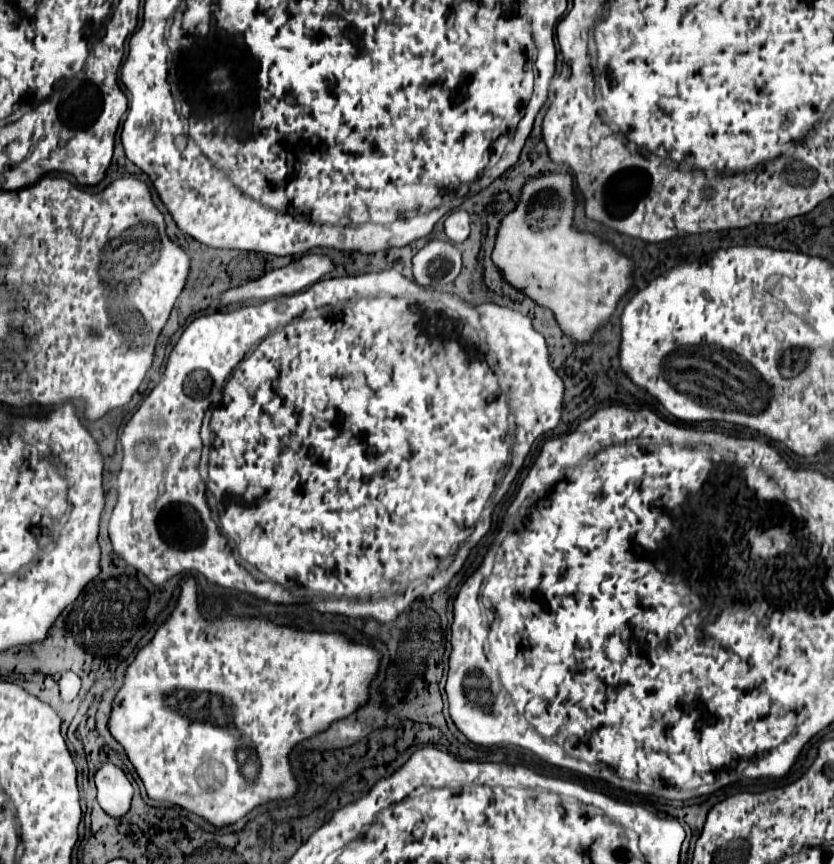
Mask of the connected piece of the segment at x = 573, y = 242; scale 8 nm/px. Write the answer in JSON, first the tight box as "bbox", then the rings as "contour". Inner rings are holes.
{"bbox":[491,172,633,342],"contour":[[[549,172],[529,178],[521,188],[521,196],[511,212],[507,212],[497,230],[495,248],[491,260],[501,272],[501,278],[529,296],[535,304],[553,312],[561,332],[573,342],[589,342],[599,328],[603,328],[613,316],[621,296],[633,286],[633,262],[619,250],[613,250],[611,242],[603,242],[595,234],[573,230],[573,214],[577,198],[573,192],[573,178],[567,172]]]}

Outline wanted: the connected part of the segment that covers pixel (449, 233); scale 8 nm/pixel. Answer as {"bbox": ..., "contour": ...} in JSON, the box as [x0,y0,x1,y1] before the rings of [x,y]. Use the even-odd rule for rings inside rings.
{"bbox":[445,210,469,244],"contour":[[[453,210],[445,220],[445,236],[453,244],[461,244],[469,236],[469,214],[465,210]]]}

